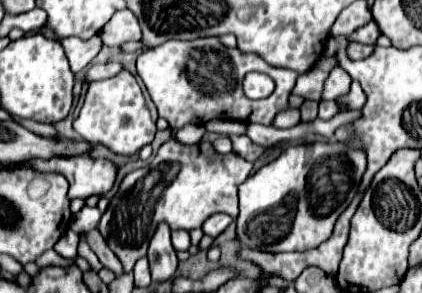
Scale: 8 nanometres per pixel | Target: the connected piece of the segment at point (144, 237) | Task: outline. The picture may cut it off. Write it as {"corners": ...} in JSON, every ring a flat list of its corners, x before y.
{"corners":[[174,139,166,141,146,167,124,177,116,197,98,223,108,247,120,259,124,275,128,275,134,263,146,255,152,237,148,229,154,229,156,223,166,221,170,229,190,231,200,227,214,213,238,217,238,185,246,181,250,171,250,161,236,153,222,157,210,141,200,141,192,147]]}

